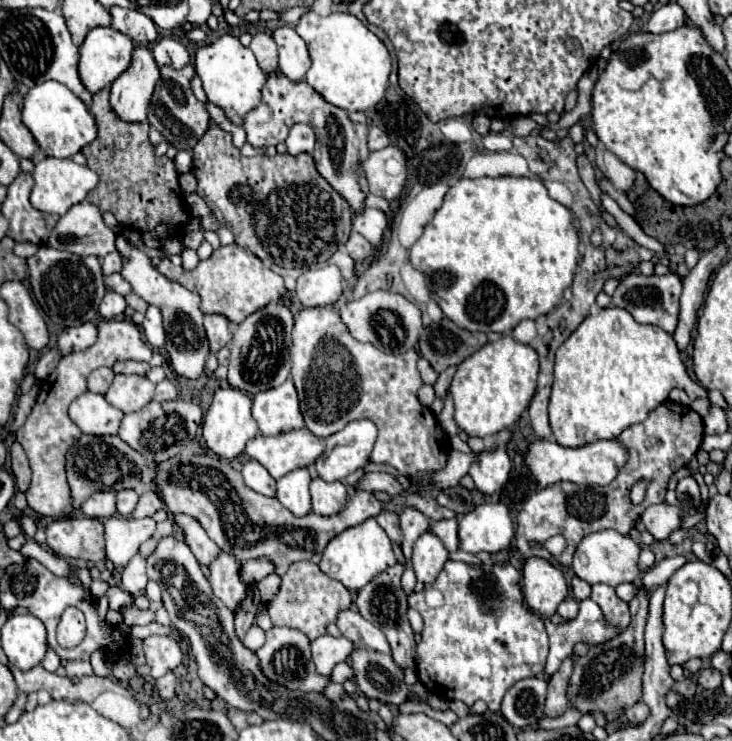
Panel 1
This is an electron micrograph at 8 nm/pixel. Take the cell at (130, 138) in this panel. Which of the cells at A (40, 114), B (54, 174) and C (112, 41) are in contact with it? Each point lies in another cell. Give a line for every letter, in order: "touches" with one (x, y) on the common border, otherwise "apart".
A: touches (96, 129)
B: touches (98, 179)
C: touches (101, 89)

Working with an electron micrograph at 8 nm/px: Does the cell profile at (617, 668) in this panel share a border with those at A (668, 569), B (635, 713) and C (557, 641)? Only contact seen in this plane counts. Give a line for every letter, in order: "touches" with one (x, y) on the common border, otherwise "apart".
A: touches (644, 588)
B: touches (628, 707)
C: touches (606, 641)

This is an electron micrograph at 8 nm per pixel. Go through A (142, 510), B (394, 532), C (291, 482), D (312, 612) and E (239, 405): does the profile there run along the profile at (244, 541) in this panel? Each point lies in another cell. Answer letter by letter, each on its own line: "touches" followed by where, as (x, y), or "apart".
A: touches (159, 497)
B: touches (388, 511)
C: touches (290, 510)
D: touches (294, 562)
E: touches (217, 456)

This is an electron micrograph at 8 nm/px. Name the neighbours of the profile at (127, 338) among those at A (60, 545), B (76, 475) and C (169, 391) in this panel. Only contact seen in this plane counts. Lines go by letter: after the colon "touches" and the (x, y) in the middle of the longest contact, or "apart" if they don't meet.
A: touches (61, 516)
B: touches (66, 476)
C: apart

